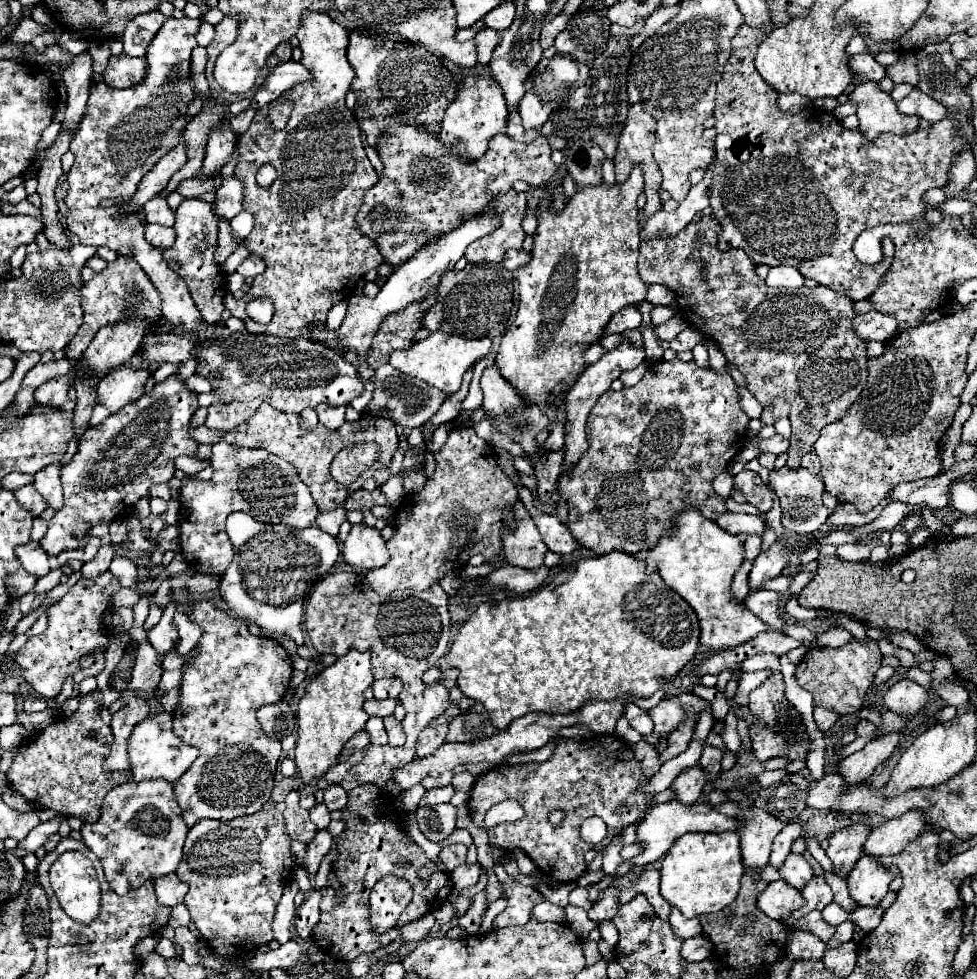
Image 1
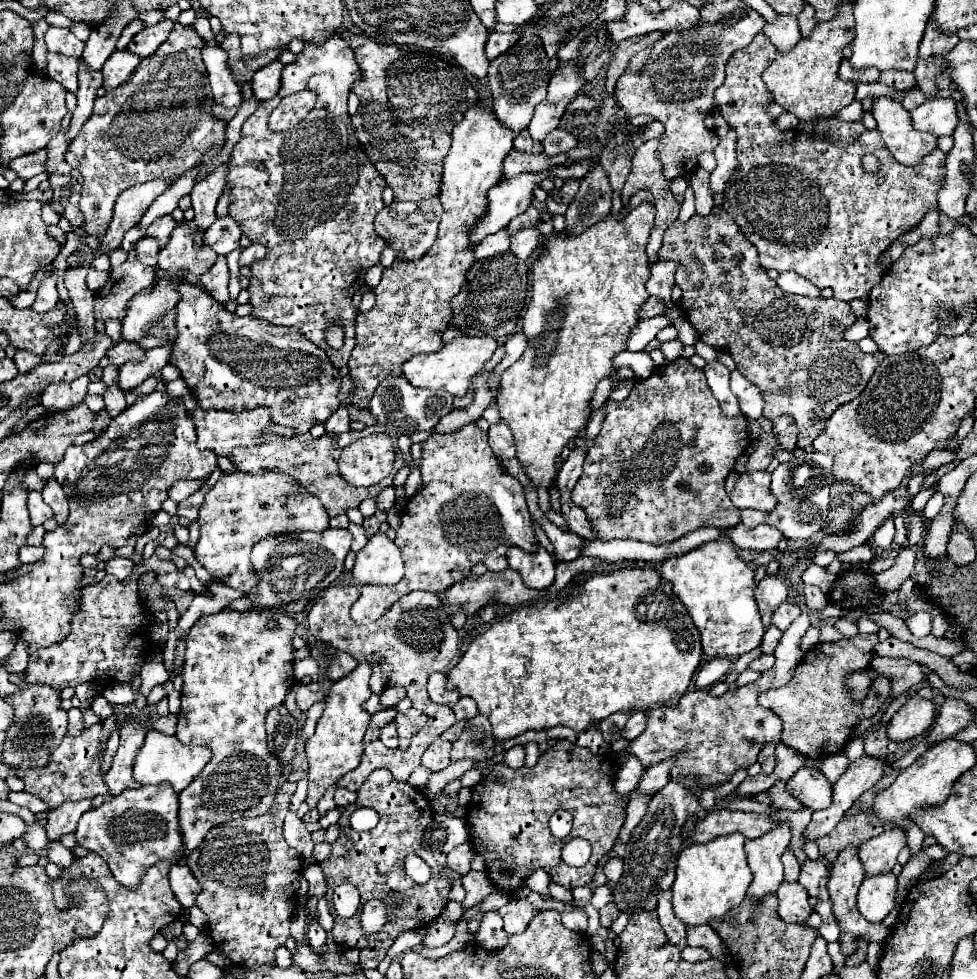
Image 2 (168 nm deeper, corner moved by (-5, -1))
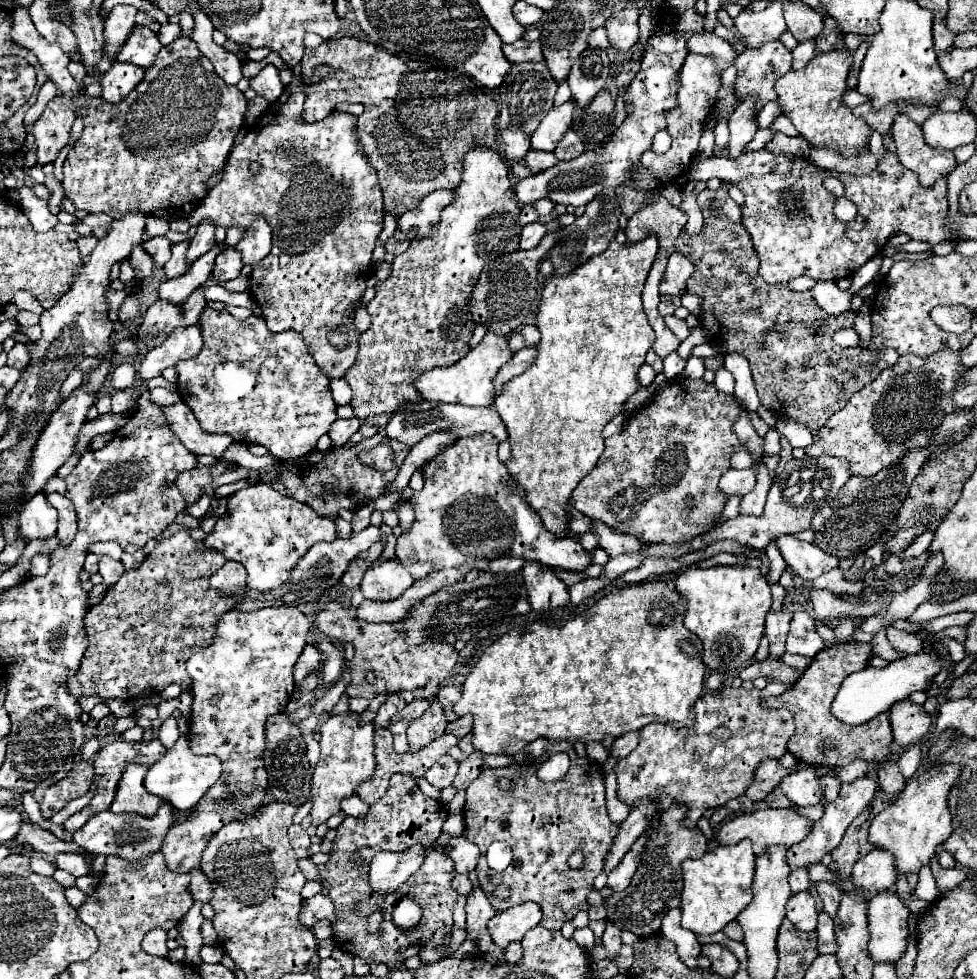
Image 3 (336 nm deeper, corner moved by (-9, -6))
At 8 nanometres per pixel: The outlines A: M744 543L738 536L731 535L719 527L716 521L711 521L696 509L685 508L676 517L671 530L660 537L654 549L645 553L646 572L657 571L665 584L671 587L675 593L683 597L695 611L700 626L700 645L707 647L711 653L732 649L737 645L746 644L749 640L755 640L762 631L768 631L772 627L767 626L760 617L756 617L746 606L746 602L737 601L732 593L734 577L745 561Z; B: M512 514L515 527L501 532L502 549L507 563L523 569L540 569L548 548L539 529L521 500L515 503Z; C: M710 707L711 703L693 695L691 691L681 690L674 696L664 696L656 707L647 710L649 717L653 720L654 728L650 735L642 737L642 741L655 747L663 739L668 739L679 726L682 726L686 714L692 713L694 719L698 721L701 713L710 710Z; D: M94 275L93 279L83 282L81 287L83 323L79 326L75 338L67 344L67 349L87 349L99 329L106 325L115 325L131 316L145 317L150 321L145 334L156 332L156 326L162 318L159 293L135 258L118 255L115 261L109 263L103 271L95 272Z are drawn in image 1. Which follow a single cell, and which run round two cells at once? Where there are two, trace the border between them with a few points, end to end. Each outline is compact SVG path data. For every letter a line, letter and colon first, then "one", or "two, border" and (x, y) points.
A: one
B: one
C: one
D: one

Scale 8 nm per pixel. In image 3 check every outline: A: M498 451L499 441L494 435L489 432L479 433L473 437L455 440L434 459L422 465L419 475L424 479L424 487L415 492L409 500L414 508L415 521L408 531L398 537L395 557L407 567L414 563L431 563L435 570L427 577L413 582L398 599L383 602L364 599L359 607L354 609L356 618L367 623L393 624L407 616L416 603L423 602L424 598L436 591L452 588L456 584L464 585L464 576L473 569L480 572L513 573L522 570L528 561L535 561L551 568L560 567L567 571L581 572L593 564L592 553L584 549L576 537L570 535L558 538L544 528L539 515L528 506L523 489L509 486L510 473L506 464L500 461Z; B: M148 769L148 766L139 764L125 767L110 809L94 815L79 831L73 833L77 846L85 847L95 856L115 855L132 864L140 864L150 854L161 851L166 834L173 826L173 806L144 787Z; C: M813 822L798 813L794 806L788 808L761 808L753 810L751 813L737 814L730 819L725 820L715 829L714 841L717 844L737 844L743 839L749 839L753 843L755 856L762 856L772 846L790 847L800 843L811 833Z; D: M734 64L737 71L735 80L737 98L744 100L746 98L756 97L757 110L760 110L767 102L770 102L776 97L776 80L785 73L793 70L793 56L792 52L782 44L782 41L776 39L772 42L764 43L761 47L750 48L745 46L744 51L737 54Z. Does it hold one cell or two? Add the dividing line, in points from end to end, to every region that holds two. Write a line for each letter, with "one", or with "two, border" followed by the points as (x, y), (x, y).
A: one
B: two, border (166, 803), (162, 804), (154, 814), (146, 817), (133, 812), (118, 813), (108, 810)
C: one
D: one

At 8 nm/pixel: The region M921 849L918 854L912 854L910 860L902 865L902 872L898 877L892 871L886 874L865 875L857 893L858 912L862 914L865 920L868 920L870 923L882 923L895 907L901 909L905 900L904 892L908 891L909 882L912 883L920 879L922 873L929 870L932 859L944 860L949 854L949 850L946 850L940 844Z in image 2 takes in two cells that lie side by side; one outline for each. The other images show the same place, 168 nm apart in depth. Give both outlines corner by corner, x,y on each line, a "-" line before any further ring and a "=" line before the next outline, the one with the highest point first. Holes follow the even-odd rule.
934,844
927,848
921,848
918,854
912,854
910,860
906,864
902,865
902,872
897,877
897,889
895,897
895,907
901,909
904,898
904,892
908,891
909,882
915,882
920,879
922,873
929,870
932,859
944,860
949,854
949,850
943,848
940,844
=
886,874
865,875
857,893
858,912
870,923
882,923
895,908
897,876

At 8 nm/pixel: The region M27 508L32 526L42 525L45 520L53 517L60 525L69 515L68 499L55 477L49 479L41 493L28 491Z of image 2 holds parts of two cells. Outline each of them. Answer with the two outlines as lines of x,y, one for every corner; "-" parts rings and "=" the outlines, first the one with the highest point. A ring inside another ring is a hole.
55,477
49,479
45,484
41,496
44,502
52,508
53,517
57,520
58,525
64,523
69,515
68,499
66,499
62,485
55,480
=
28,491
27,508
32,526
38,526
45,520
53,518
52,508
44,502
40,492

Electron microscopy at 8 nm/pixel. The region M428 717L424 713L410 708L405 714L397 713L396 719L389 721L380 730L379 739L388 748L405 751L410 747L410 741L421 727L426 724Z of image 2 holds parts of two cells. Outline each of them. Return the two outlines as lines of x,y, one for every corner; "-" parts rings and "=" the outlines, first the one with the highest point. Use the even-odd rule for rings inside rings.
410,708
405,714
397,713
396,719
393,722
396,724
399,739
398,750
405,751
408,749
412,736
417,734
427,721
428,717
414,708
=
389,721
382,727
379,739
388,748
399,749
399,739
395,722

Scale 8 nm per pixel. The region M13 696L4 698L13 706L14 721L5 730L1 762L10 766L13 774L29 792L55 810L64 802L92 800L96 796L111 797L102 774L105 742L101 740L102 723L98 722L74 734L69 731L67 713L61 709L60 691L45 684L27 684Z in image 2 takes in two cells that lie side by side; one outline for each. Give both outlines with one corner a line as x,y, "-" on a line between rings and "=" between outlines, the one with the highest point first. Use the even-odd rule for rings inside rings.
27,684
13,696
4,698
13,706
14,721
5,730
6,739
3,744
1,762
15,769
38,769
47,766
50,754
69,731
67,713
61,709
60,691
53,690
45,684
=
98,722
77,734
68,731
60,745
50,754
47,766
38,769
15,769
13,774
22,780
25,792
36,796
52,810
68,801
92,800
96,796
111,797
104,781
105,775
102,774
105,752
105,742
101,740
102,729
102,723

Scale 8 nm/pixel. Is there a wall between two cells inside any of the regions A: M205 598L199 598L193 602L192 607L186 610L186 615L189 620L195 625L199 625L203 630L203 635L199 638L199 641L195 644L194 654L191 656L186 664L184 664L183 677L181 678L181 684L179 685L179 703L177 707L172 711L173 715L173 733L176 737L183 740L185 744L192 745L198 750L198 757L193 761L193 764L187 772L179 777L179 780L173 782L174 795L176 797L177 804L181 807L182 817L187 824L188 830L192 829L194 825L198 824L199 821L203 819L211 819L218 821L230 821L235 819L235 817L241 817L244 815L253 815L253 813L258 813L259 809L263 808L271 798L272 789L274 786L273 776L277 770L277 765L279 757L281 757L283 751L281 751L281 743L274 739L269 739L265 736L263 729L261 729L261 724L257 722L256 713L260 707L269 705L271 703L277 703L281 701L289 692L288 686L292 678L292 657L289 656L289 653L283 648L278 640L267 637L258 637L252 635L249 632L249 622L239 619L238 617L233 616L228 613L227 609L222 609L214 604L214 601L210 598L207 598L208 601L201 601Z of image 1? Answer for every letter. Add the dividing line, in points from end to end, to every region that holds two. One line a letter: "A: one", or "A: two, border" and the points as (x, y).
A: one

